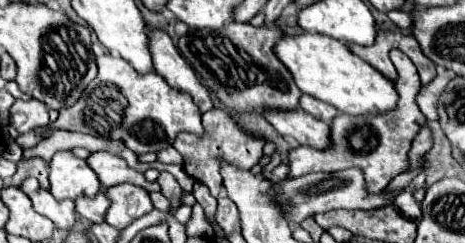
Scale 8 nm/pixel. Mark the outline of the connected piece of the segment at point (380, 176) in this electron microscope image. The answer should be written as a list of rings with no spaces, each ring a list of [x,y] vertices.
[[[392,49],[390,59],[398,71],[398,77],[394,79],[394,89],[398,93],[396,109],[388,113],[378,113],[378,115],[358,115],[358,117],[344,115],[344,113],[336,115],[330,125],[328,149],[314,149],[308,145],[300,145],[288,153],[288,167],[290,167],[288,179],[302,177],[316,171],[340,171],[348,167],[360,167],[364,169],[366,185],[372,189],[370,193],[380,193],[382,189],[388,187],[388,183],[396,175],[404,173],[410,167],[408,151],[410,151],[412,139],[416,137],[420,127],[426,123],[426,117],[422,115],[422,111],[418,109],[414,101],[422,83],[418,79],[416,67],[404,53]]]

